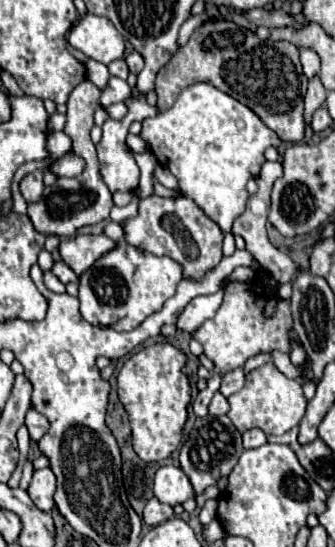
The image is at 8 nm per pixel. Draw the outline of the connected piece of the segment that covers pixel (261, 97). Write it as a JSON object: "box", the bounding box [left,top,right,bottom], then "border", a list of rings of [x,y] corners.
{"box":[155,20,307,142],"border":[[[207,20],[193,32],[189,42],[175,52],[169,64],[159,70],[155,80],[157,110],[169,110],[179,92],[195,82],[209,82],[249,106],[285,142],[299,142],[305,134],[303,96],[307,78],[301,70],[299,50],[289,42],[261,40],[253,30],[233,22]]]}

